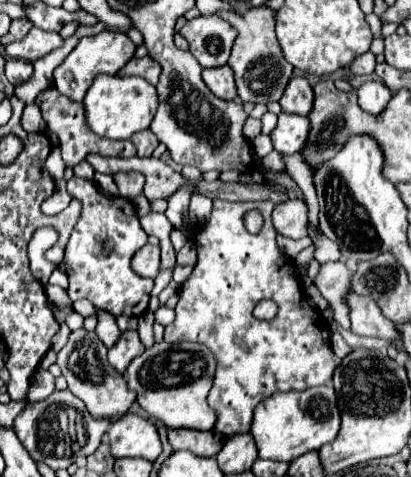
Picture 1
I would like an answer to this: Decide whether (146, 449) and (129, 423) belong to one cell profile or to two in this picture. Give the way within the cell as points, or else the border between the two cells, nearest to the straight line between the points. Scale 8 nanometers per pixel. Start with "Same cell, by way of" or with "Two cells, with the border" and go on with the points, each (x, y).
Same cell, by way of (138, 435)

